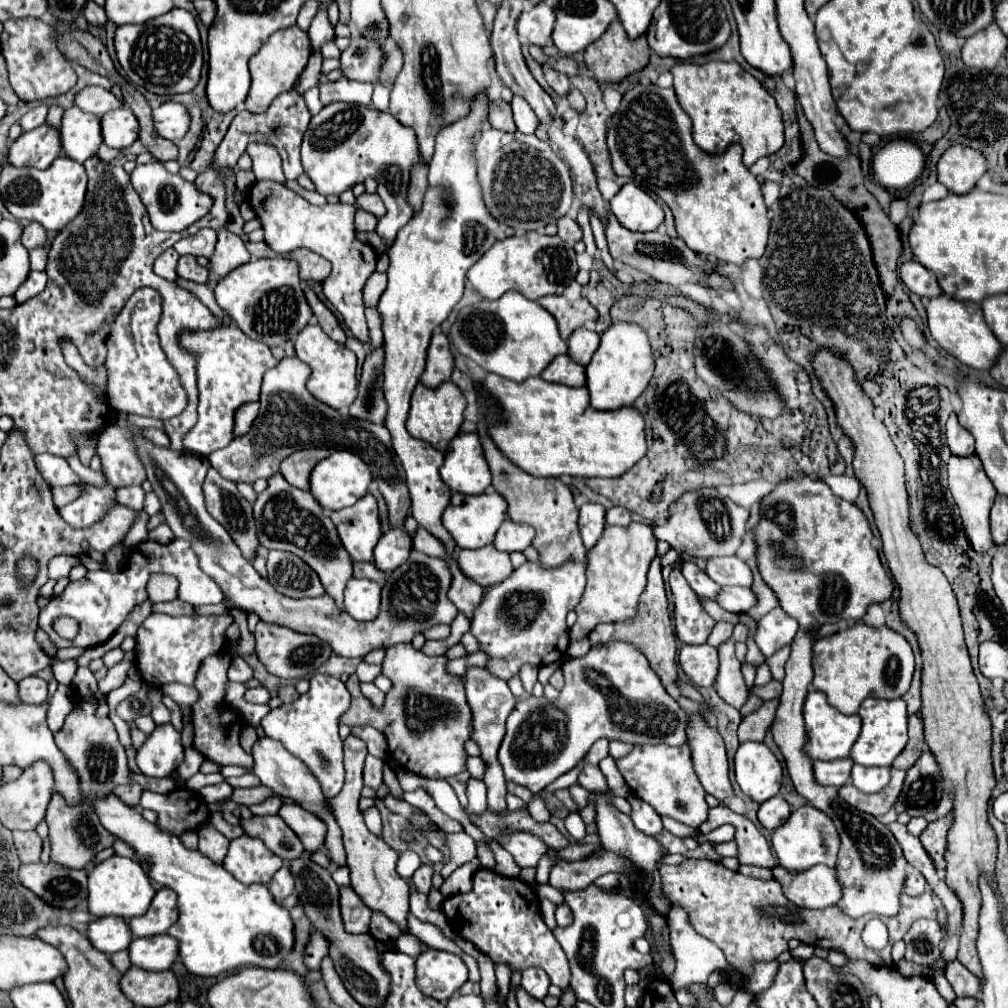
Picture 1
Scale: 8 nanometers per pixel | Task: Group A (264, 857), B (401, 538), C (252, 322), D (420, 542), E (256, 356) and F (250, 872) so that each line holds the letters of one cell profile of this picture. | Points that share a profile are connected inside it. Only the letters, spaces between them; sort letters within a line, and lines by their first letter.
A F
B
C
D
E

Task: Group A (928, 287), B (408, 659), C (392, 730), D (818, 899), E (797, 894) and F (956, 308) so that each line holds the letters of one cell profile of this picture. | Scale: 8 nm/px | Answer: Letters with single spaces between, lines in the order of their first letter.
A
B C
D E
F

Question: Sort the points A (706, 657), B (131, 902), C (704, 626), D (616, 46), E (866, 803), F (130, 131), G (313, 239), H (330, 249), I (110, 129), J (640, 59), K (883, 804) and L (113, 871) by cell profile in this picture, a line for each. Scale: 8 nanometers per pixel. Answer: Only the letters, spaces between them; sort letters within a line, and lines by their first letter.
A
B L
C
D J
E K
F I
G H

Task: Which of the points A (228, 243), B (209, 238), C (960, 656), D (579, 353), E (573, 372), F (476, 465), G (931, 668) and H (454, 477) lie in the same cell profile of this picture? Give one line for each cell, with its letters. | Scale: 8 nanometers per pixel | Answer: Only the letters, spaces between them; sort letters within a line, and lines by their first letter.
A
B
C G
D
E
F H

